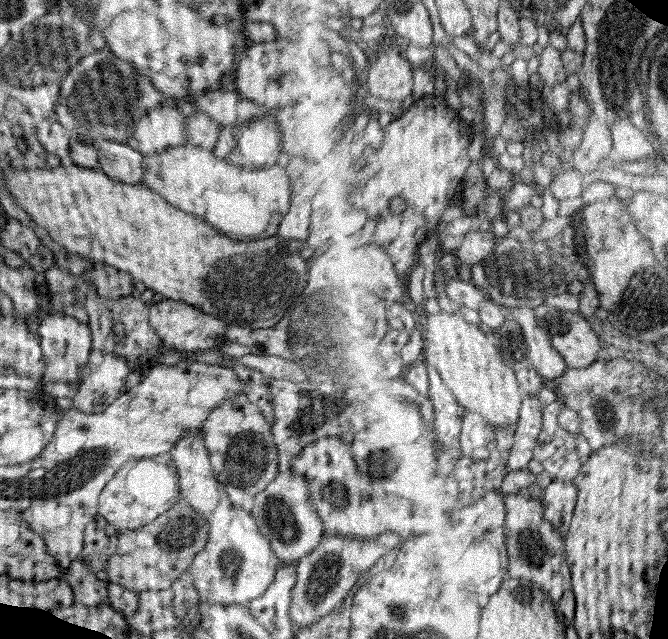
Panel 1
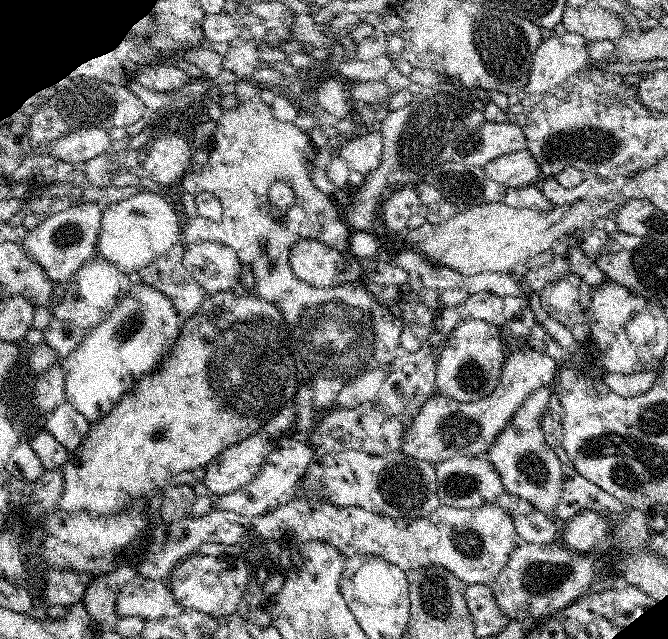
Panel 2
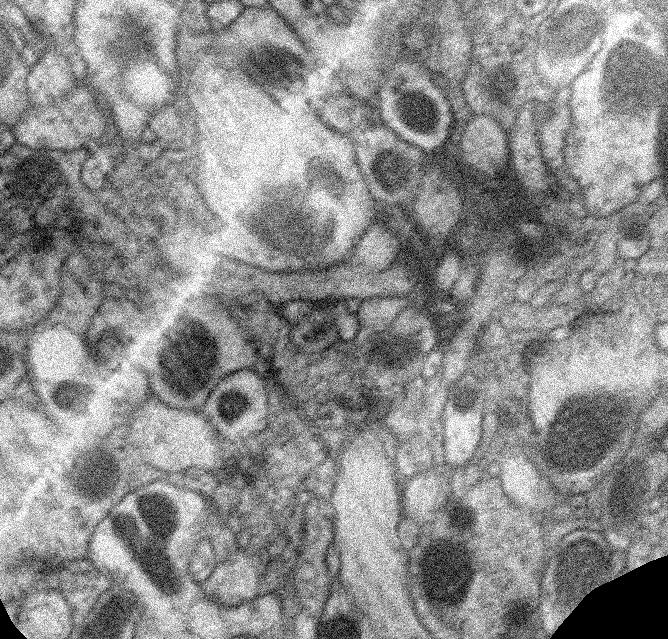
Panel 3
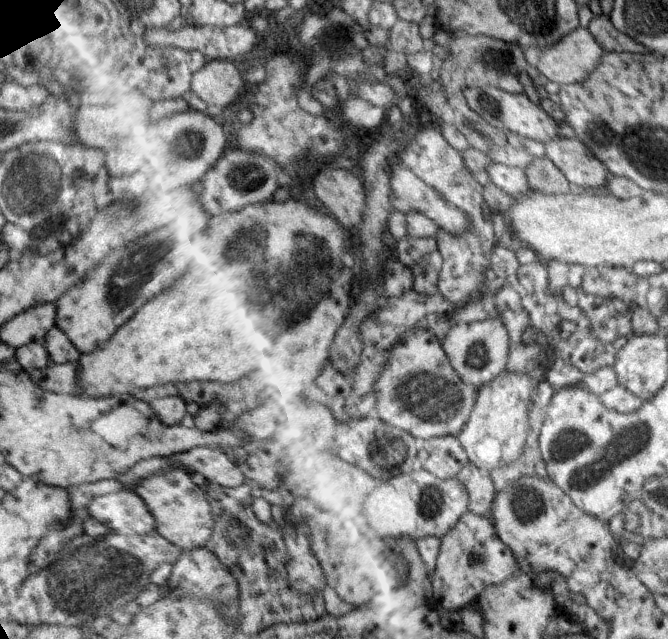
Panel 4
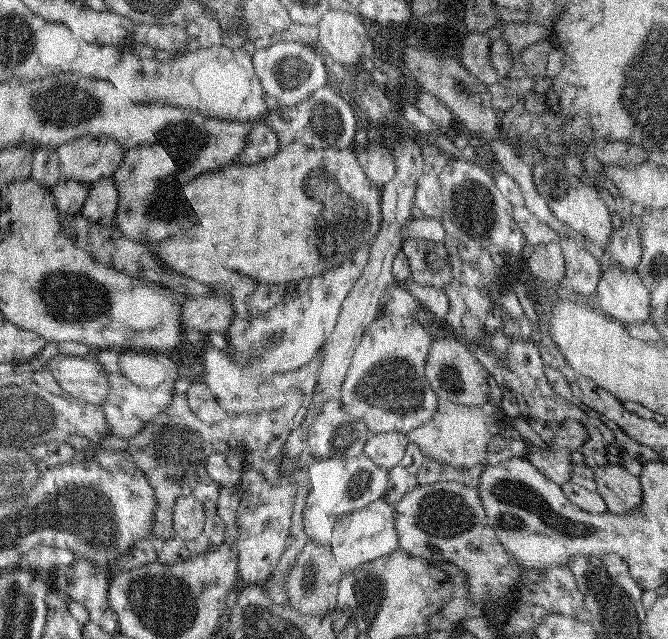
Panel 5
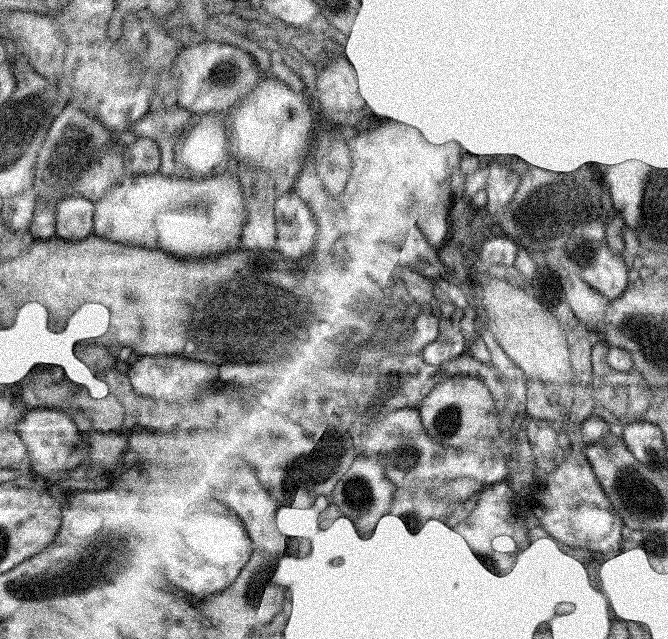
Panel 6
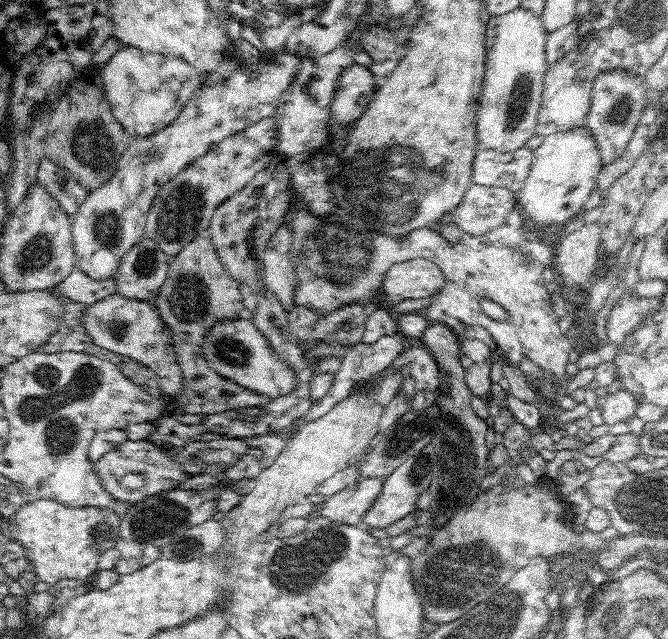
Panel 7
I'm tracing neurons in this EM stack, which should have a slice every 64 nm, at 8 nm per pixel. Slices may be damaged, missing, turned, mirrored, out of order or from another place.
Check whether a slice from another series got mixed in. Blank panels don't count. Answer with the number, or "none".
none

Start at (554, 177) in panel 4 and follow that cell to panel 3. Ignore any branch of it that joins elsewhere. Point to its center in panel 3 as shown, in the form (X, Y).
(414, 455)

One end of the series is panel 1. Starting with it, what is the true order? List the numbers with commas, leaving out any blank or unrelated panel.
1, 6, 2, 7, 4, 3, 5

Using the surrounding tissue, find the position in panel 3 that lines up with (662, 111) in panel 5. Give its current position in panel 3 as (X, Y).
(576, 442)

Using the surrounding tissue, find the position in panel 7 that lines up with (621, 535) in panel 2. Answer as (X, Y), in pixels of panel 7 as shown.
(3, 335)

